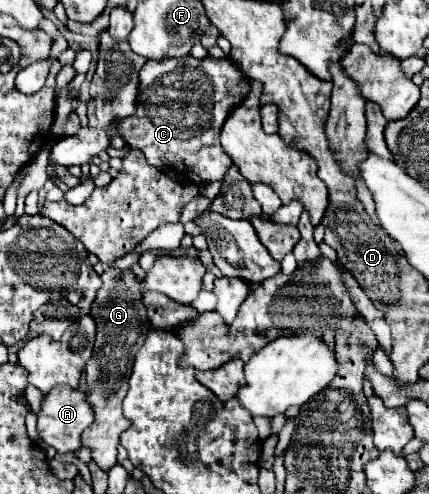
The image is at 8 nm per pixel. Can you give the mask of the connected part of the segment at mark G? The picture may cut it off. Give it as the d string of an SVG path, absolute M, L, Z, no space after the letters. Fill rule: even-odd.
M107 268L101 276L103 288L97 294L97 300L91 308L91 316L97 324L95 352L93 358L85 364L87 378L87 402L95 408L93 424L83 432L83 446L91 450L91 460L105 472L109 472L117 464L117 444L121 432L129 428L129 420L121 412L121 402L127 394L127 380L131 374L131 366L135 360L135 352L143 346L149 334L149 320L145 314L145 306L141 304L141 288L143 284L135 280L131 268Z

